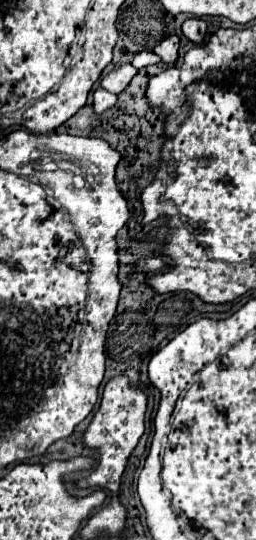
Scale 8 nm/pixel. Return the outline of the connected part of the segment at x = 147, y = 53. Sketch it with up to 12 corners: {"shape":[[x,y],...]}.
{"shape":[[143,50],[133,58],[137,70],[157,64],[161,58],[153,50]]}

